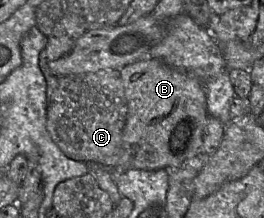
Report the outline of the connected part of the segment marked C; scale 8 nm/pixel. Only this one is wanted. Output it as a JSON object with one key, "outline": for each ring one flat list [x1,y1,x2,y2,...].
{"outline":[[115,68,70,74,58,78,58,87,46,108,46,129,70,159,115,167,122,155,122,133,128,112,123,82]]}

